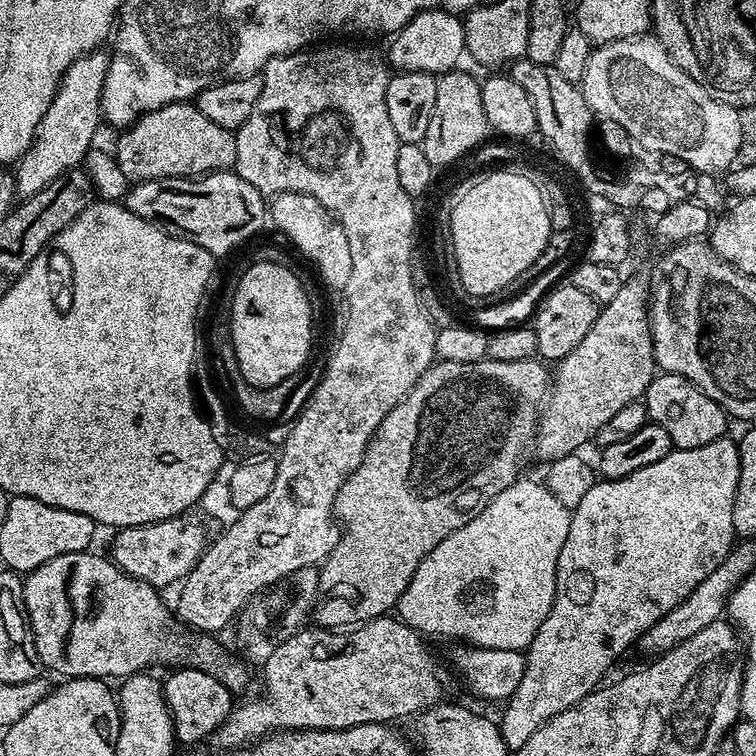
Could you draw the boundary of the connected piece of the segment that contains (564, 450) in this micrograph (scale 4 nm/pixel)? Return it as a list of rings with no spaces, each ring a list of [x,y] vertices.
[[[632,280],[621,283],[618,294],[614,299],[600,310],[600,317],[594,322],[594,326],[590,326],[590,334],[586,334],[586,338],[582,338],[582,342],[578,346],[574,346],[574,350],[570,350],[570,354],[566,354],[566,358],[555,361],[554,364],[554,383],[550,388],[550,395],[546,400],[546,407],[540,413],[540,419],[536,426],[536,442],[534,445],[535,455],[540,455],[545,462],[553,462],[561,459],[563,456],[572,454],[582,442],[587,440],[595,440],[598,430],[602,430],[602,426],[606,426],[606,422],[618,410],[622,410],[622,406],[630,406],[630,402],[640,400],[644,391],[650,386],[653,376],[657,375],[656,359],[654,358],[654,346],[652,345],[652,331],[650,330],[650,322],[648,321],[648,301],[650,292],[647,287],[644,288],[638,281]]]

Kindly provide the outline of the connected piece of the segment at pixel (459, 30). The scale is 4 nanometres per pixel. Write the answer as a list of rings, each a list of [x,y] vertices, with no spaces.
[[[431,8],[420,12],[416,17],[391,37],[392,45],[386,51],[386,60],[396,72],[430,72],[443,74],[451,72],[457,67],[460,59],[465,59],[466,49],[464,47],[464,21],[455,12],[446,12],[443,8]]]

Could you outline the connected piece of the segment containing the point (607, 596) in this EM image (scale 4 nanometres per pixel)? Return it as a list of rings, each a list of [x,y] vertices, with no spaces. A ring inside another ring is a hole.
[[[721,438],[714,442],[706,442],[706,446],[698,446],[694,450],[677,448],[668,452],[666,458],[653,462],[651,466],[642,466],[642,470],[634,470],[634,474],[630,474],[626,478],[597,479],[590,486],[590,490],[583,495],[582,502],[576,508],[571,509],[570,534],[566,534],[566,542],[562,542],[562,550],[558,554],[556,593],[554,594],[554,602],[550,606],[550,614],[546,618],[546,622],[542,622],[534,642],[526,650],[524,673],[522,674],[522,682],[518,682],[518,690],[514,690],[512,697],[503,705],[504,713],[498,716],[500,733],[504,739],[504,745],[508,749],[515,750],[526,746],[526,742],[530,742],[532,735],[547,720],[562,714],[562,710],[570,710],[570,706],[574,706],[579,700],[586,698],[586,694],[595,692],[597,688],[601,687],[603,680],[600,679],[611,670],[612,663],[631,644],[633,647],[639,641],[640,636],[646,634],[646,630],[650,630],[650,626],[654,626],[654,622],[658,622],[658,618],[670,614],[670,610],[674,610],[674,606],[678,606],[678,602],[685,600],[690,594],[690,590],[694,590],[694,586],[698,586],[698,582],[702,582],[702,578],[707,578],[711,572],[718,570],[718,566],[732,551],[736,536],[732,511],[734,510],[734,490],[738,490],[740,449],[735,439],[728,439]]]

